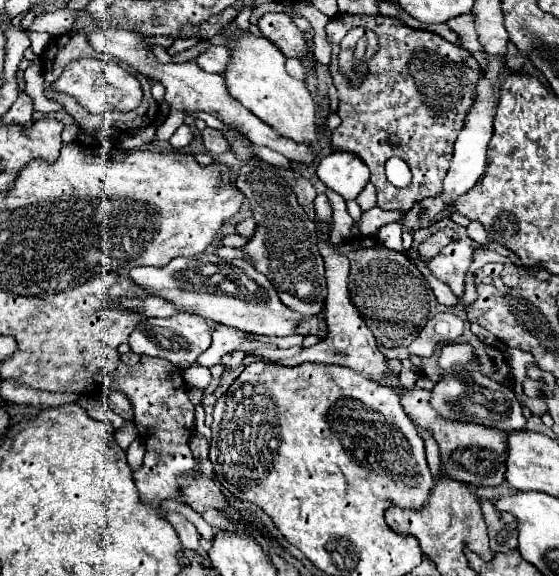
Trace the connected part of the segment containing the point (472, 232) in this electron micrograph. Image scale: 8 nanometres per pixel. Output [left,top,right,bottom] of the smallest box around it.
[468,220,488,244]

